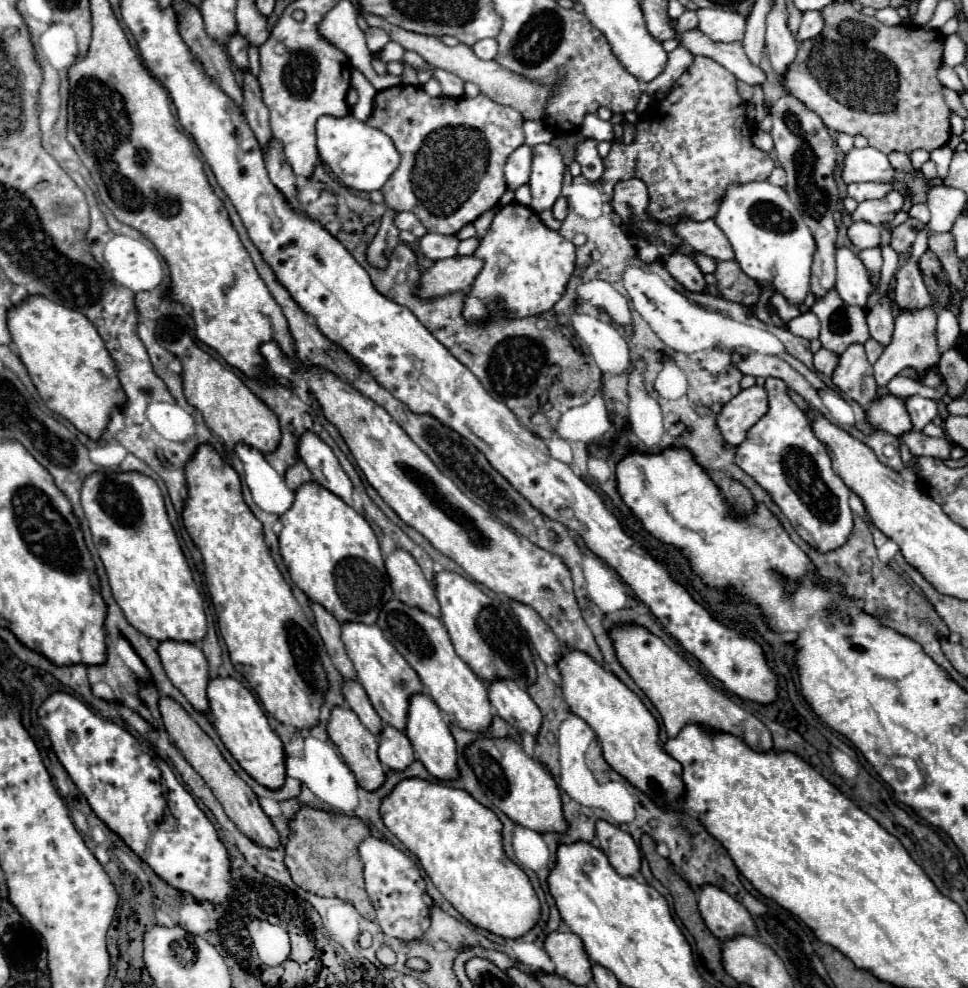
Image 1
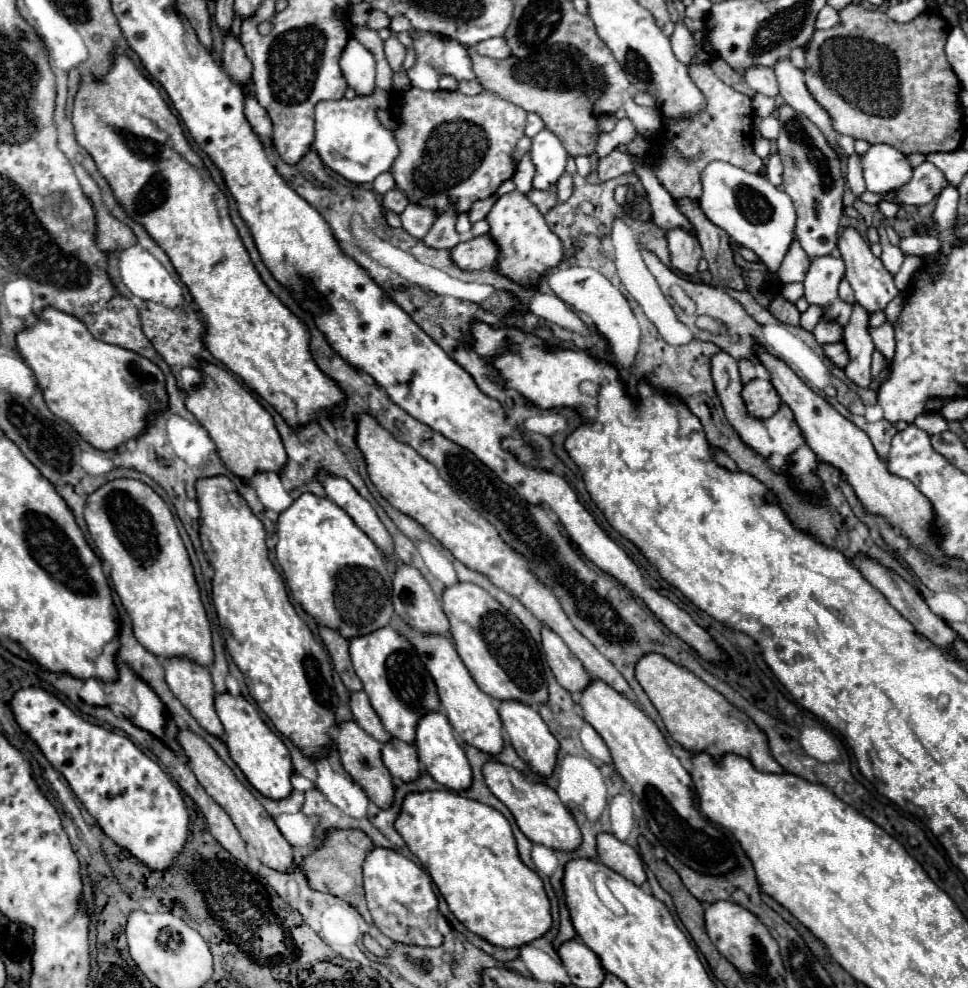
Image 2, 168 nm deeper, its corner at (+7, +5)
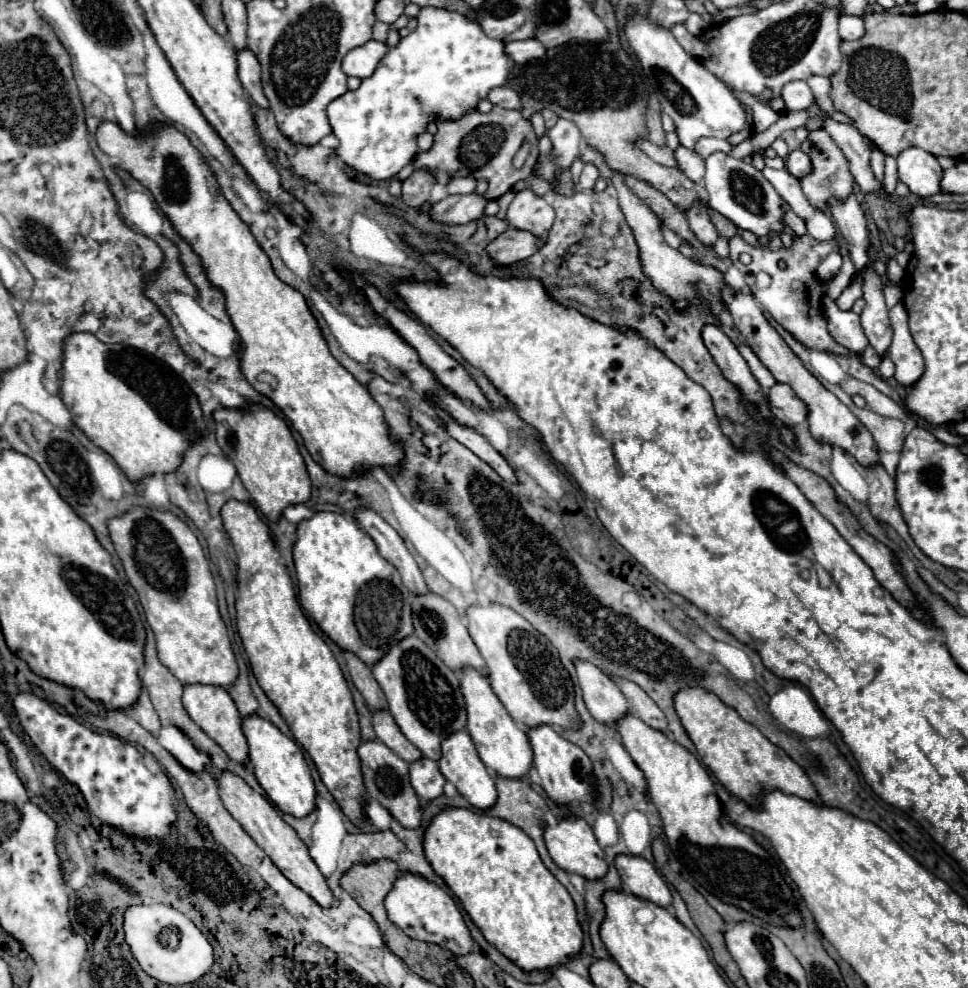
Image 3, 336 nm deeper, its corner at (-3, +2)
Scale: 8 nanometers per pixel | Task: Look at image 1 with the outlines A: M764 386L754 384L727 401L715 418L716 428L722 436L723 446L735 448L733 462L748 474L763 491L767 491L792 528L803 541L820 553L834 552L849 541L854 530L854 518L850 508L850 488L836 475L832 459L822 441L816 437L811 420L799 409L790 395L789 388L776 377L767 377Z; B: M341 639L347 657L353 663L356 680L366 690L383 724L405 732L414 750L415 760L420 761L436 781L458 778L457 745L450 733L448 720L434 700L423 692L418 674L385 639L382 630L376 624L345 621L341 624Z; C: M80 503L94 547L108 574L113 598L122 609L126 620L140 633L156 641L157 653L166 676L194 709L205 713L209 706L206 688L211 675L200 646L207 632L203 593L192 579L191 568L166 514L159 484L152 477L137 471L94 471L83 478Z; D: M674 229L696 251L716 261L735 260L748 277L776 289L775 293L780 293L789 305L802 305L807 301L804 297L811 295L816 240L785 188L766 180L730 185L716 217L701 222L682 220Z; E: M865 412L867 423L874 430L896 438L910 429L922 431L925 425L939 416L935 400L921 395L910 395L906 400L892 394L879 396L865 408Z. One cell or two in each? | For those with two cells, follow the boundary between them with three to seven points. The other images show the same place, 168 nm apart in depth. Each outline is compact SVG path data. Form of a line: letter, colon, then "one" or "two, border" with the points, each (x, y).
A: two, border (763, 386), (766, 392), (767, 409), (745, 431), (745, 437), (735, 448)
B: two, border (422, 692), (415, 692), (407, 700), (405, 731)
C: two, border (156, 642), (171, 638), (187, 640), (199, 645)
D: two, border (713, 218), (715, 224), (725, 234), (735, 259)
E: two, border (905, 400), (905, 411), (913, 428)

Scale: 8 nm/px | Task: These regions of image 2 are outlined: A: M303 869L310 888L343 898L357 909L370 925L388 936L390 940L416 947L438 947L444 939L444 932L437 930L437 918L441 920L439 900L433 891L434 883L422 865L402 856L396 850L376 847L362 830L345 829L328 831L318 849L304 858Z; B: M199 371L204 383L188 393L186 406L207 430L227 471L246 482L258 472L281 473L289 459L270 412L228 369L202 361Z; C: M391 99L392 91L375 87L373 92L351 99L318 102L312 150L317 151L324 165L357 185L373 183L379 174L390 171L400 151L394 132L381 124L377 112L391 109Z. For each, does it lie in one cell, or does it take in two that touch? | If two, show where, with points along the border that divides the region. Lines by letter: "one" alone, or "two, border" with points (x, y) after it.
A: two, border (375, 846), (365, 856), (362, 863), (365, 902), (374, 924)
B: one
C: one

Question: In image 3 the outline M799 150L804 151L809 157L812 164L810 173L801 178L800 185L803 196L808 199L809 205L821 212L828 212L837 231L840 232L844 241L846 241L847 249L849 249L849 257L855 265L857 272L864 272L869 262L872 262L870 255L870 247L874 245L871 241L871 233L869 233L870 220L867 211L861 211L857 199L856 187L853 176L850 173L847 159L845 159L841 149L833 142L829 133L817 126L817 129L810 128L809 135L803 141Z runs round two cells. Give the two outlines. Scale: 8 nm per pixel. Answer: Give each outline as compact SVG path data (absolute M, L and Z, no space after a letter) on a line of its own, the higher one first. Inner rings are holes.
M817 126L815 131L814 128L810 128L807 139L800 146L799 150L806 153L812 164L811 172L800 180L801 191L803 196L808 199L809 205L817 211L828 212L831 200L846 203L846 199L856 193L856 187L847 159L837 144L833 142L829 133L820 126Z
M857 193L851 194L846 199L846 203L838 203L835 200L829 202L828 213L837 231L840 232L844 241L846 241L847 249L849 249L849 257L855 265L857 272L864 272L869 262L872 262L870 255L870 247L874 245L871 241L871 233L869 233L870 220L867 211L861 211L859 203L857 203Z

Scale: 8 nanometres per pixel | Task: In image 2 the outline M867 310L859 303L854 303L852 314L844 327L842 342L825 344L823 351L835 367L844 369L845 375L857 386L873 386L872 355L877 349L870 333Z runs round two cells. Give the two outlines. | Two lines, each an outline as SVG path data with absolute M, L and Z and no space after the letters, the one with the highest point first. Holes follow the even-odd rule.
M854 303L852 314L844 327L843 342L847 347L849 362L844 369L845 375L857 386L873 386L872 379L872 355L877 349L870 333L867 310L859 303Z
M844 342L823 345L826 356L834 363L835 367L845 369L849 362L849 354Z

